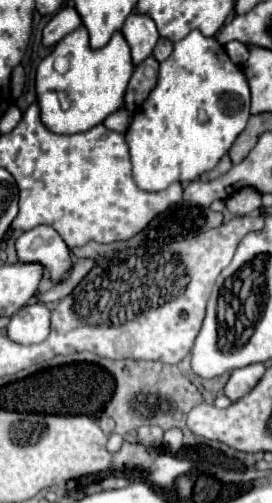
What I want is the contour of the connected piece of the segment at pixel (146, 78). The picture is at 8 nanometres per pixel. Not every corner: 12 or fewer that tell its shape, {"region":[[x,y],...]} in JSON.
{"region":[[149,56],[133,72],[125,108],[137,110],[157,84],[159,62]]}

